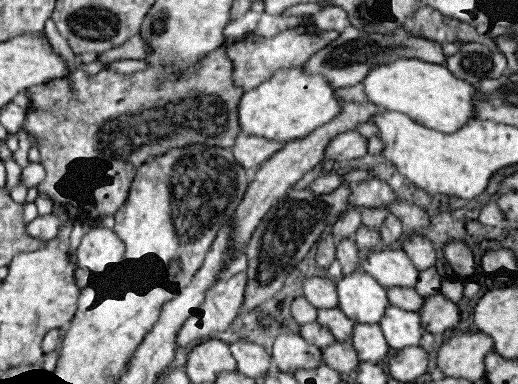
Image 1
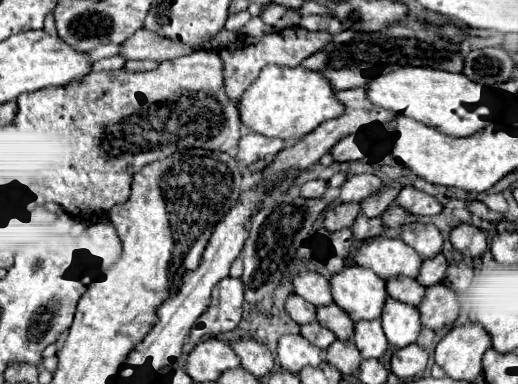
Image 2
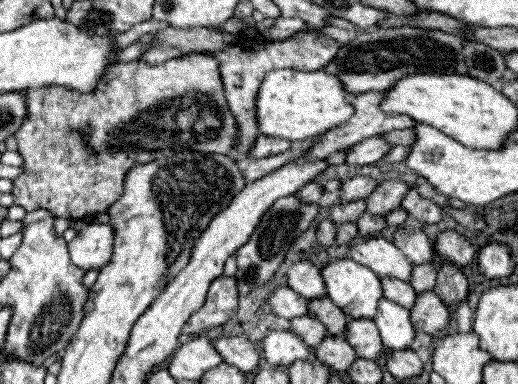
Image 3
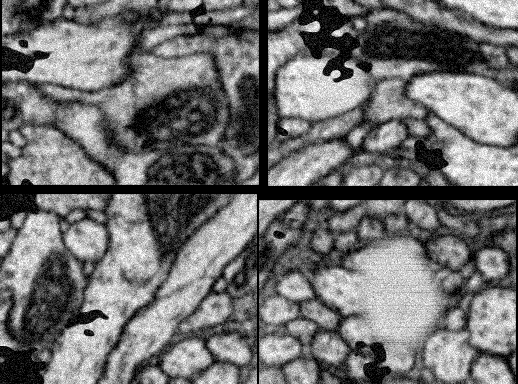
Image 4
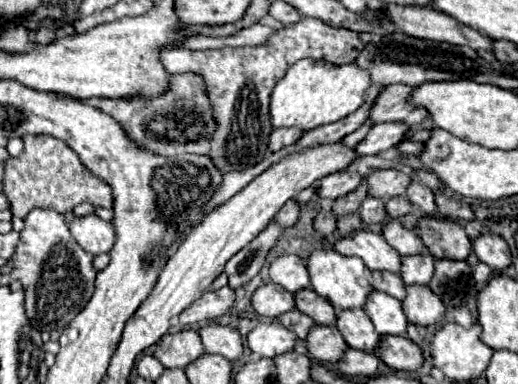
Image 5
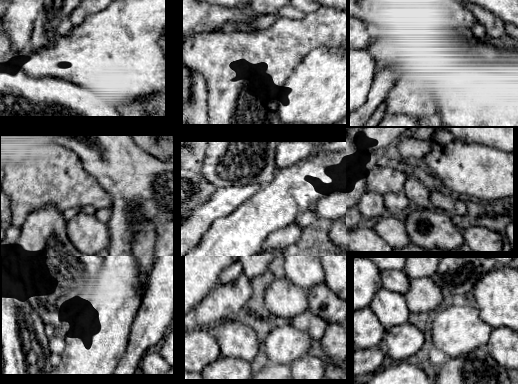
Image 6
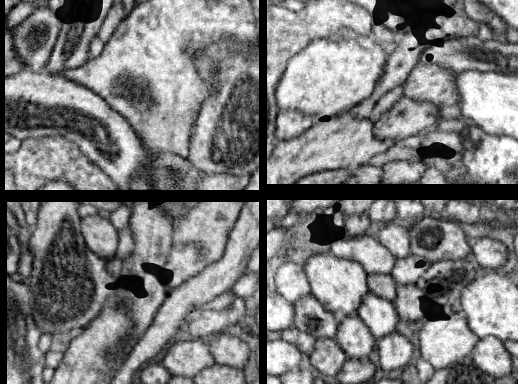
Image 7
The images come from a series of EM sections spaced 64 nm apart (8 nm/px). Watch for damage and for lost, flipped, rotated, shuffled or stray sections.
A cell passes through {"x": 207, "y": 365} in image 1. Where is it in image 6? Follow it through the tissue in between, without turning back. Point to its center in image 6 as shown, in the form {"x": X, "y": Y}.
{"x": 193, "y": 353}

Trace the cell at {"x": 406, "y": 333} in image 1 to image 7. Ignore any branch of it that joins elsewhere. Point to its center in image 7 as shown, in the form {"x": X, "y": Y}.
{"x": 382, "y": 316}

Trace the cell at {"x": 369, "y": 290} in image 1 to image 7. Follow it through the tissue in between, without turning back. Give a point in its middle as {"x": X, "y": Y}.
{"x": 335, "y": 284}

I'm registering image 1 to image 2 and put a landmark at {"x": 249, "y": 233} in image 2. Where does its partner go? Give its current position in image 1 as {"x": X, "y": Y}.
{"x": 253, "y": 234}

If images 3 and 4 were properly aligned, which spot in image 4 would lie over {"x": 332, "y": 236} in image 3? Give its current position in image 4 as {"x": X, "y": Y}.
{"x": 328, "y": 250}

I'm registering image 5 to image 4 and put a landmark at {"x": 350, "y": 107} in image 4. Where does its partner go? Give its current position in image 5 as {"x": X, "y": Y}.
{"x": 338, "y": 118}

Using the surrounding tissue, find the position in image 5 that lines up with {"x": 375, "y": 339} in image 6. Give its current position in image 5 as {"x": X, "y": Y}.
{"x": 365, "y": 340}

